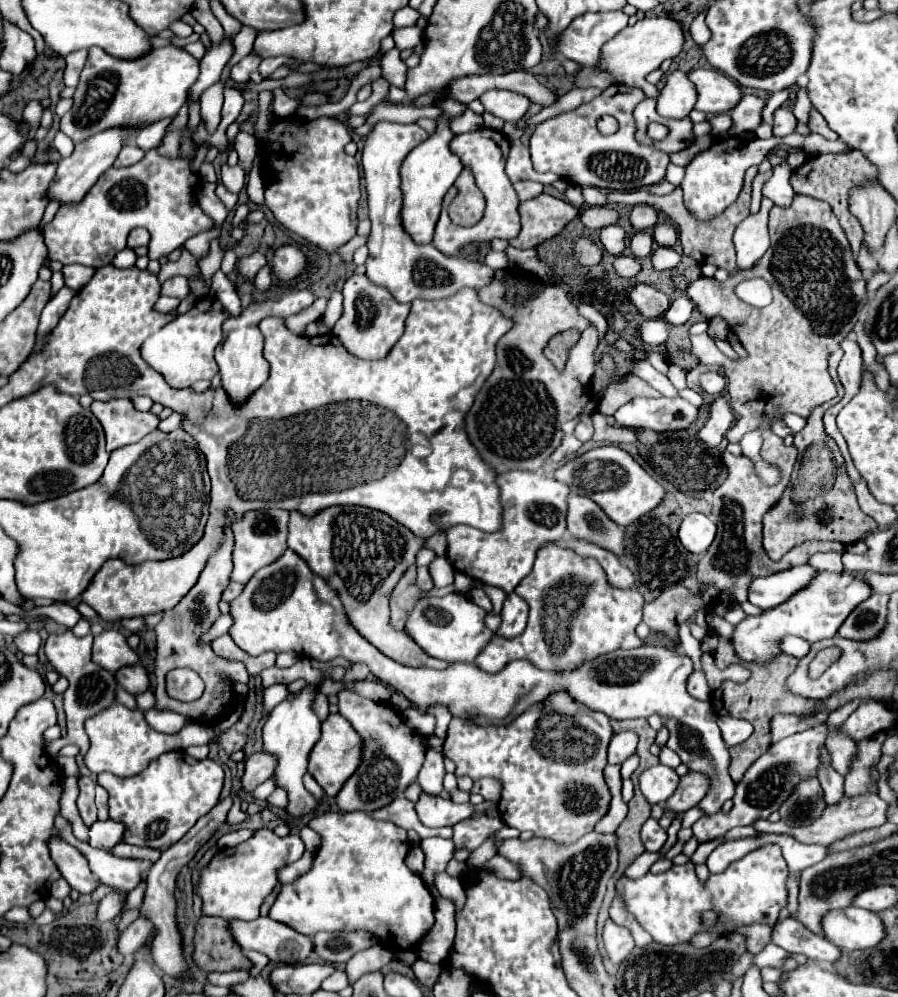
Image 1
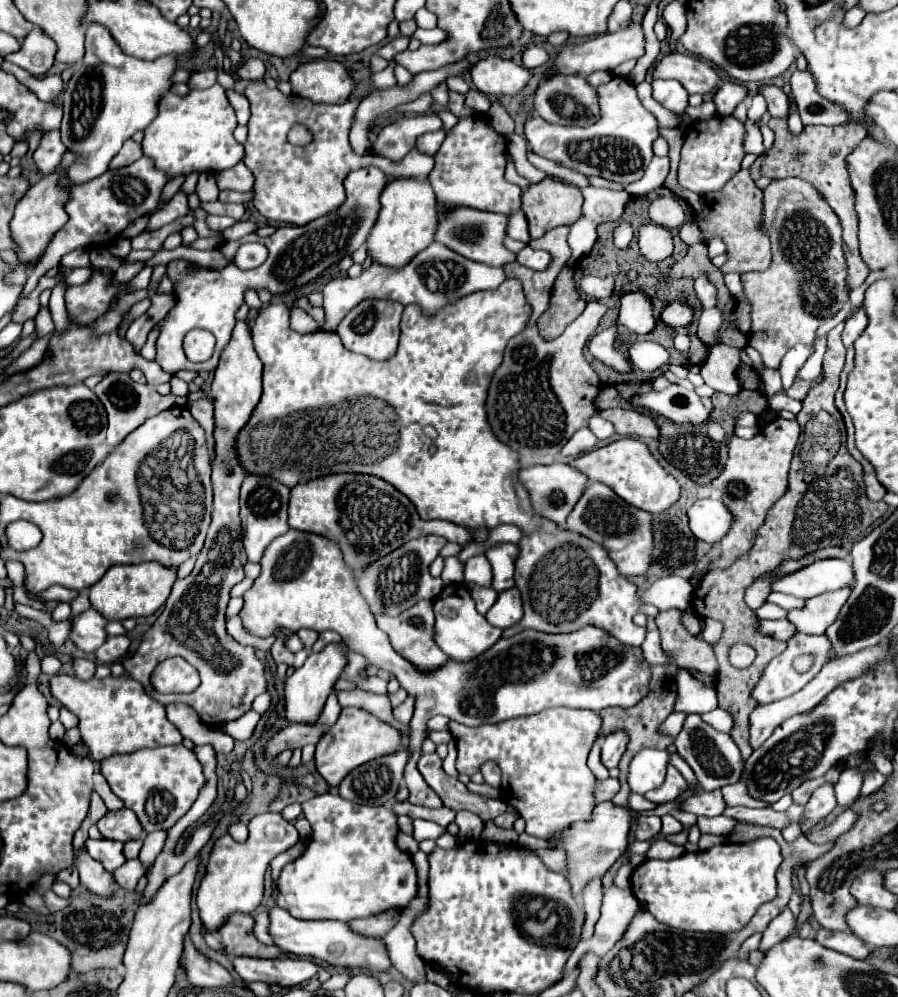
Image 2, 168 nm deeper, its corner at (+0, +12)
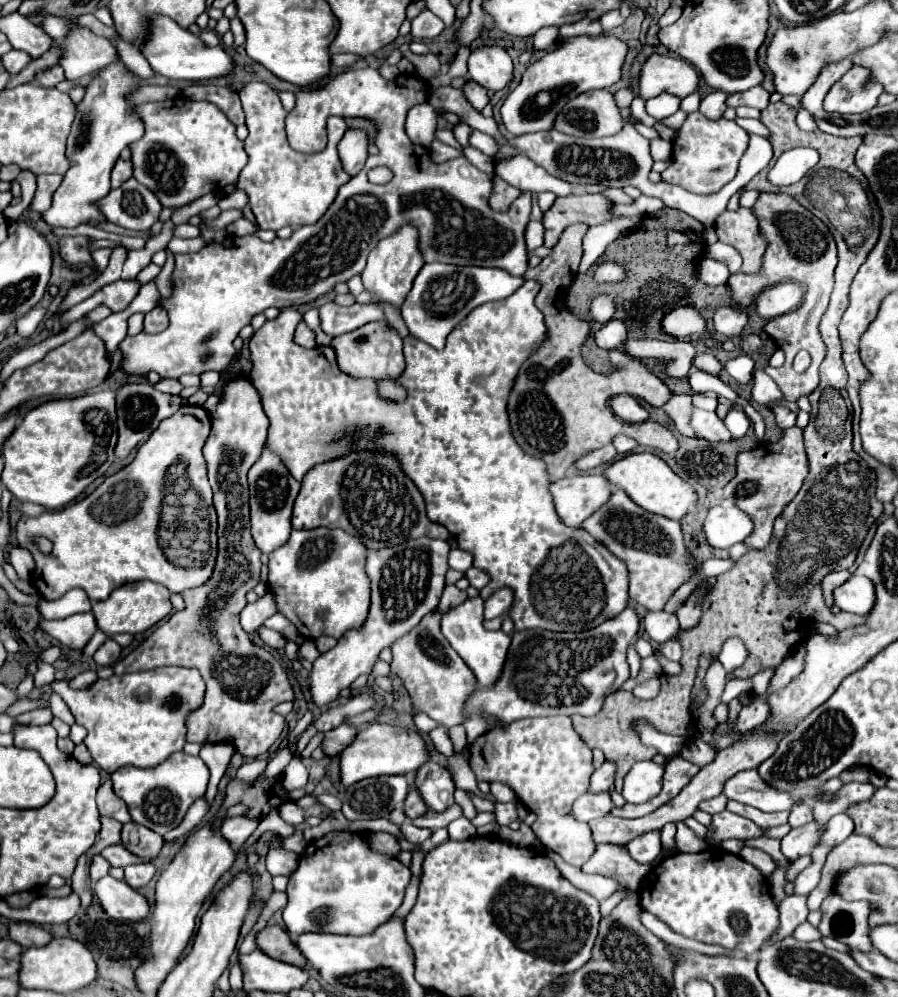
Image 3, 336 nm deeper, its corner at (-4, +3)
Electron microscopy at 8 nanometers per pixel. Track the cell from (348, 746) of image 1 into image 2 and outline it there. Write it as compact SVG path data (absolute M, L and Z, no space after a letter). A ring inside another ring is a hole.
M342 709L340 719L336 721L336 725L328 727L328 731L324 733L324 737L318 741L316 745L316 769L318 773L330 783L330 785L338 785L352 769L360 767L362 763L368 763L372 759L384 757L384 755L392 755L402 747L402 733L394 727L390 727L388 723L380 721L378 717L370 715L364 709Z

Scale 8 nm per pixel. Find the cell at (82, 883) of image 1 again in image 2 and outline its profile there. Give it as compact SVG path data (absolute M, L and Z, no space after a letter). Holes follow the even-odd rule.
M84 849L76 853L76 867L80 871L80 883L100 897L114 897L116 881L110 871L106 871L98 861L94 861Z

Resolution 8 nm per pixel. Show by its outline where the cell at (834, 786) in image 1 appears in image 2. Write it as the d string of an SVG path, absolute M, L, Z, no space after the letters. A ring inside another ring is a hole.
M822 785L820 789L814 791L812 799L806 803L804 807L804 819L800 823L802 833L806 835L808 831L812 831L820 821L824 821L832 809L836 807L836 797L834 797L834 785Z

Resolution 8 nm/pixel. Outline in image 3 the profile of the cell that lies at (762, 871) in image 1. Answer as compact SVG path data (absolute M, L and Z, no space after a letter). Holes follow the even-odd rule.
M722 848L698 854L674 854L662 860L640 884L640 906L670 930L686 938L718 944L728 950L752 954L776 932L778 910L764 874Z

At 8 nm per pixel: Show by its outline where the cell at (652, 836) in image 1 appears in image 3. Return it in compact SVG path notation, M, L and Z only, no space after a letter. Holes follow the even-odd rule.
M652 830L652 832L646 832L638 838L634 838L628 846L628 852L634 860L638 862L654 862L658 856L660 856L660 830Z

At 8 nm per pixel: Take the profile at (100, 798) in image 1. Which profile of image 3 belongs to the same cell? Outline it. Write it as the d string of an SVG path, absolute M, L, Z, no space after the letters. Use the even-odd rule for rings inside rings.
M106 780L100 788L98 788L98 796L96 796L96 802L98 802L98 810L102 816L110 816L110 818L116 818L118 822L128 822L130 820L130 814L128 814L128 808L124 804L122 798L118 798L112 790L112 782Z

